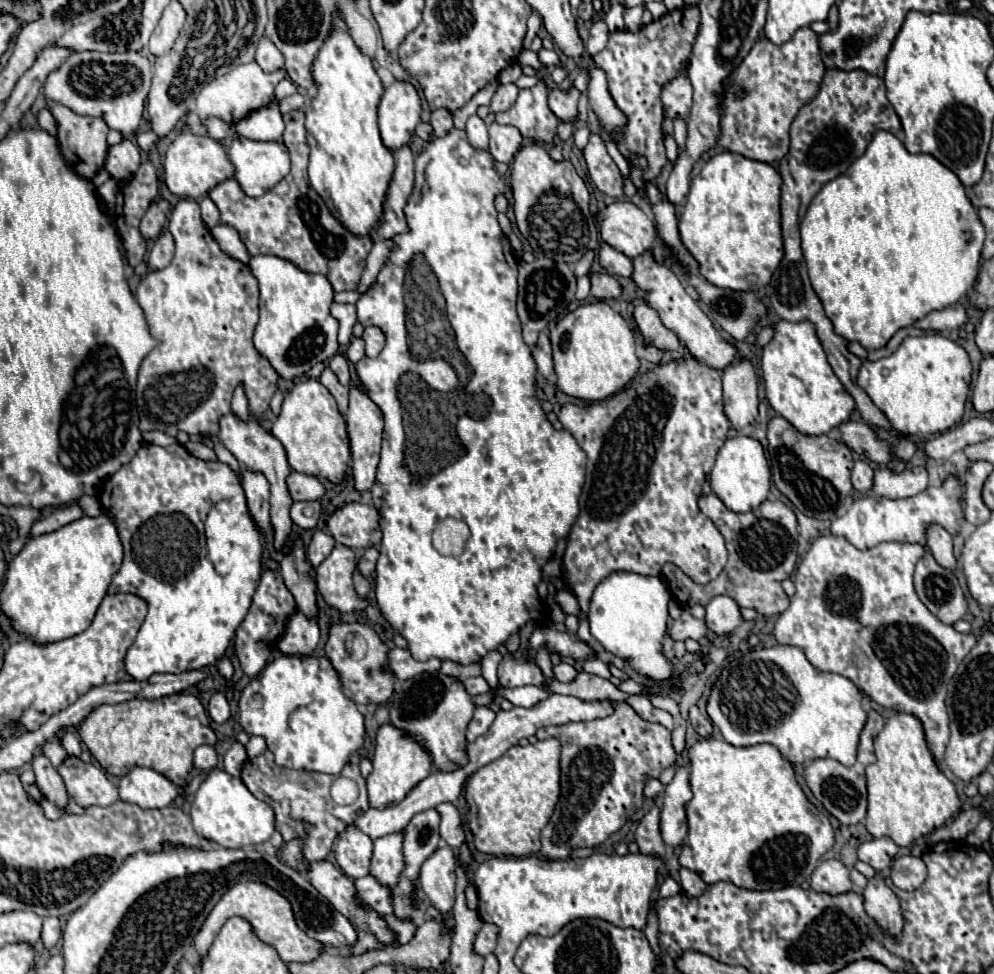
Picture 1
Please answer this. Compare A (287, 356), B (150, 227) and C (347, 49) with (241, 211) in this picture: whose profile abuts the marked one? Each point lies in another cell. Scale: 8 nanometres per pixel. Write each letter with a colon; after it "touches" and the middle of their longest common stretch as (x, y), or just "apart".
A: touches (298, 267)
B: apart
C: touches (318, 193)

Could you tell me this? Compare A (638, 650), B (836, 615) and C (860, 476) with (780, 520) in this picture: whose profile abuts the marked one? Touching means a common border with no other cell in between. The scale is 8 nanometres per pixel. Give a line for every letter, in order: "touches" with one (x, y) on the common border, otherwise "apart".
A: touches (666, 586)
B: touches (795, 567)
C: apart

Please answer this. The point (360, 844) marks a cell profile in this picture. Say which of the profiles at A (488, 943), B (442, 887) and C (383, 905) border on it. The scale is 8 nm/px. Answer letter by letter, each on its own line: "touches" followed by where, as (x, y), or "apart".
A: apart
B: apart
C: touches (360, 877)

